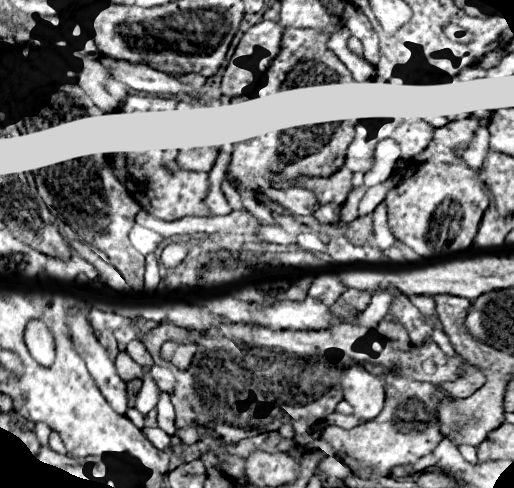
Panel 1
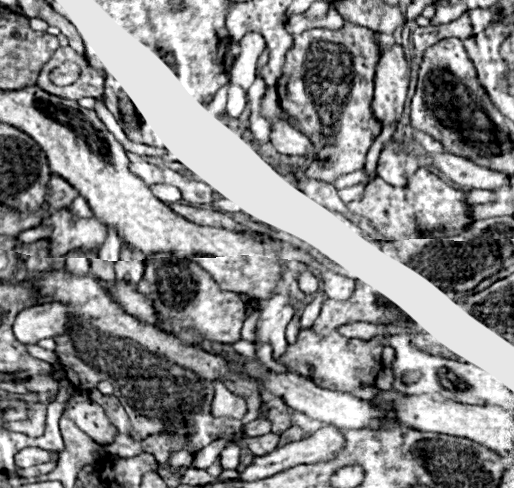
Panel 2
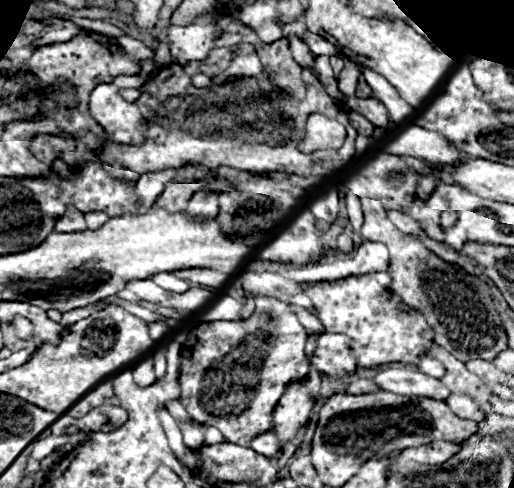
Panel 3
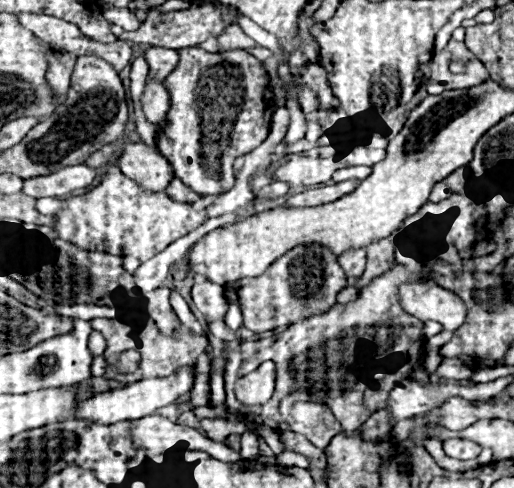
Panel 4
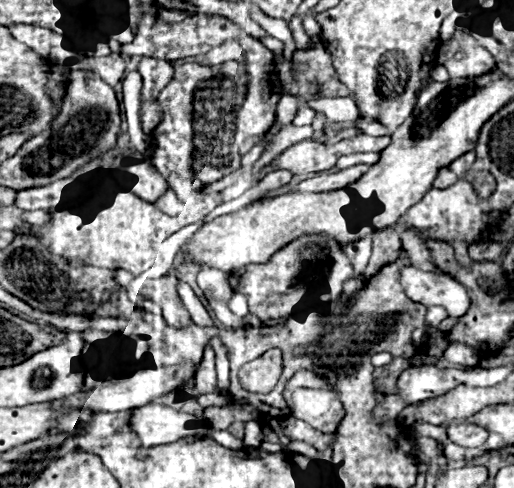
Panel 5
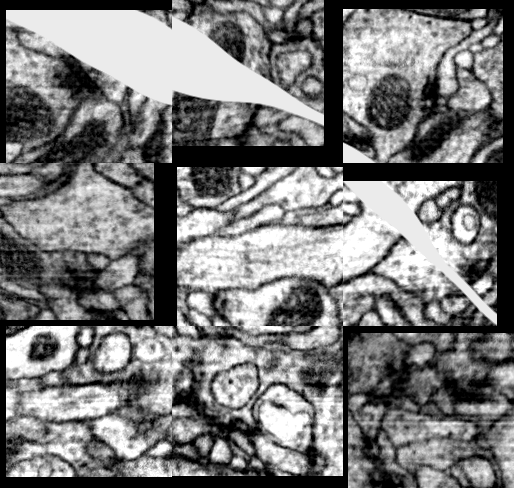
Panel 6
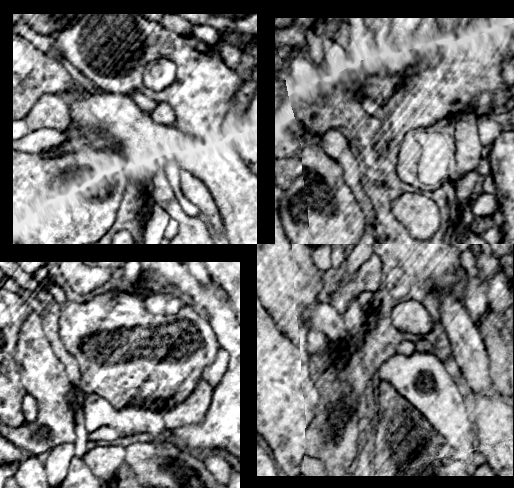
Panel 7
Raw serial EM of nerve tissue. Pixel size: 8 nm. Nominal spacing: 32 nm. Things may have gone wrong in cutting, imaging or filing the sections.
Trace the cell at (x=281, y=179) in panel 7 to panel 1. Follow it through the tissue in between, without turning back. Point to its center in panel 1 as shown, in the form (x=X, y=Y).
(x=327, y=288)

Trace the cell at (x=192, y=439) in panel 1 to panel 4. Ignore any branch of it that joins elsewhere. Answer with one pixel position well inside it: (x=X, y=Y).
(x=293, y=441)

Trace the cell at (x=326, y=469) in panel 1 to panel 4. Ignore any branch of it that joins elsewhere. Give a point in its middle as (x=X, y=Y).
(x=450, y=369)

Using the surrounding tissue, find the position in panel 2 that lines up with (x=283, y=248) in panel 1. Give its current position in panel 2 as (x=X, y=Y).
(x=246, y=223)

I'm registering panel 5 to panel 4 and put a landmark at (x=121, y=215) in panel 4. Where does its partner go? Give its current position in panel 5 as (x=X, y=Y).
(x=115, y=228)

